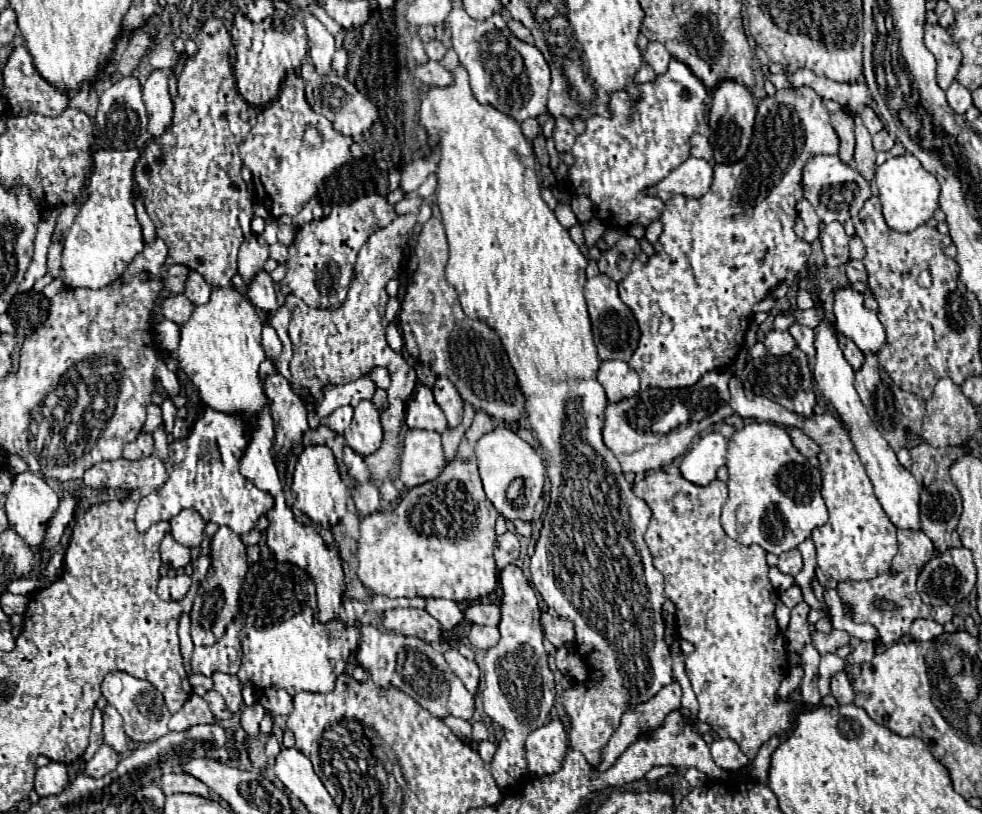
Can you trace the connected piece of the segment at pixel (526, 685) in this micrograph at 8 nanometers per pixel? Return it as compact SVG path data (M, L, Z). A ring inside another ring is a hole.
M507 564L501 570L499 580L503 590L499 622L501 640L497 646L489 648L483 658L483 706L487 716L497 722L505 734L497 744L497 752L491 760L491 770L497 786L507 792L521 786L529 776L523 742L533 730L541 728L547 722L555 702L555 682L547 666L547 654L543 648L541 610L537 606L535 590L515 564Z

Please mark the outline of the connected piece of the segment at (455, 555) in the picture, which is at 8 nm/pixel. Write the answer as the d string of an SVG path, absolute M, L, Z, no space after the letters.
M479 410L455 458L445 464L435 480L407 490L395 510L375 512L361 520L357 576L369 592L389 598L421 596L465 602L483 598L497 588L497 564L493 558L497 510L483 492L473 452L475 442L487 430L493 430L493 420Z

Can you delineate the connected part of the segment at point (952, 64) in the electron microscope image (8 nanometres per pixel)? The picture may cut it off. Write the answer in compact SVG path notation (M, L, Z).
M929 22L925 24L923 42L925 42L927 50L937 60L937 82L939 82L939 86L943 90L947 90L947 86L955 80L957 70L959 70L959 62L961 62L959 48L955 46L955 42L951 40L951 36L945 28L941 28L939 24L929 24Z

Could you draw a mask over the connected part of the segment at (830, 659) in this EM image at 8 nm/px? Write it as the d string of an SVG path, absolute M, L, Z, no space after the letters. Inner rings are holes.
M825 654L821 656L821 664L819 664L819 692L821 694L829 694L829 684L831 684L831 678L841 672L845 666L845 660L839 658L837 654Z

